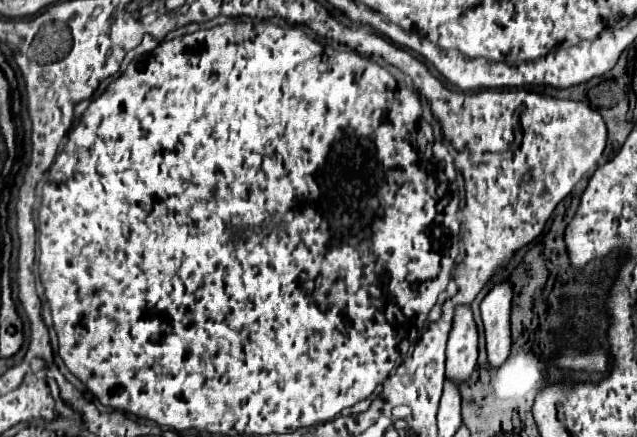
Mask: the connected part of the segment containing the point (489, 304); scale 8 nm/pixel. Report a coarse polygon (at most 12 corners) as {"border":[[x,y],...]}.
{"border":[[497,283],[481,301],[491,367],[509,357],[511,285]]}

